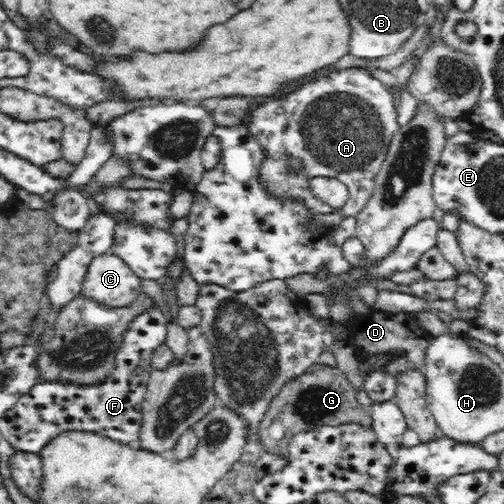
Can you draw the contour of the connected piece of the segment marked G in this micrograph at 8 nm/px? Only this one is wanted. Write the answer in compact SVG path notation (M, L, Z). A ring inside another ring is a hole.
M322 363L309 366L304 374L282 386L280 392L270 401L269 410L260 420L256 430L258 440L266 451L287 459L287 446L295 434L310 432L320 426L338 426L348 422L371 426L371 416L357 401L356 393L346 379L346 374L337 367ZM272 424L280 424L284 428L284 436L280 440L272 439Z

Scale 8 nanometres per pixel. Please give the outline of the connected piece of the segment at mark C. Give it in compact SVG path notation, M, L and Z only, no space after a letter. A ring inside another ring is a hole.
M113 253L94 258L84 280L84 296L110 307L128 306L141 293L143 280Z

